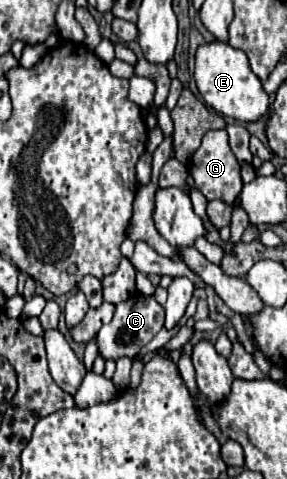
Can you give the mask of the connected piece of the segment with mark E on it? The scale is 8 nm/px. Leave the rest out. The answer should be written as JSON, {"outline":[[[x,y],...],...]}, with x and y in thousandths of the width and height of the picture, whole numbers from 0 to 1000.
{"outline":[[[784,88],[693,96],[679,113],[679,171],[714,217],[777,242],[833,255],[895,255],[937,234],[937,200],[916,188],[909,167],[868,142],[861,113]]]}

